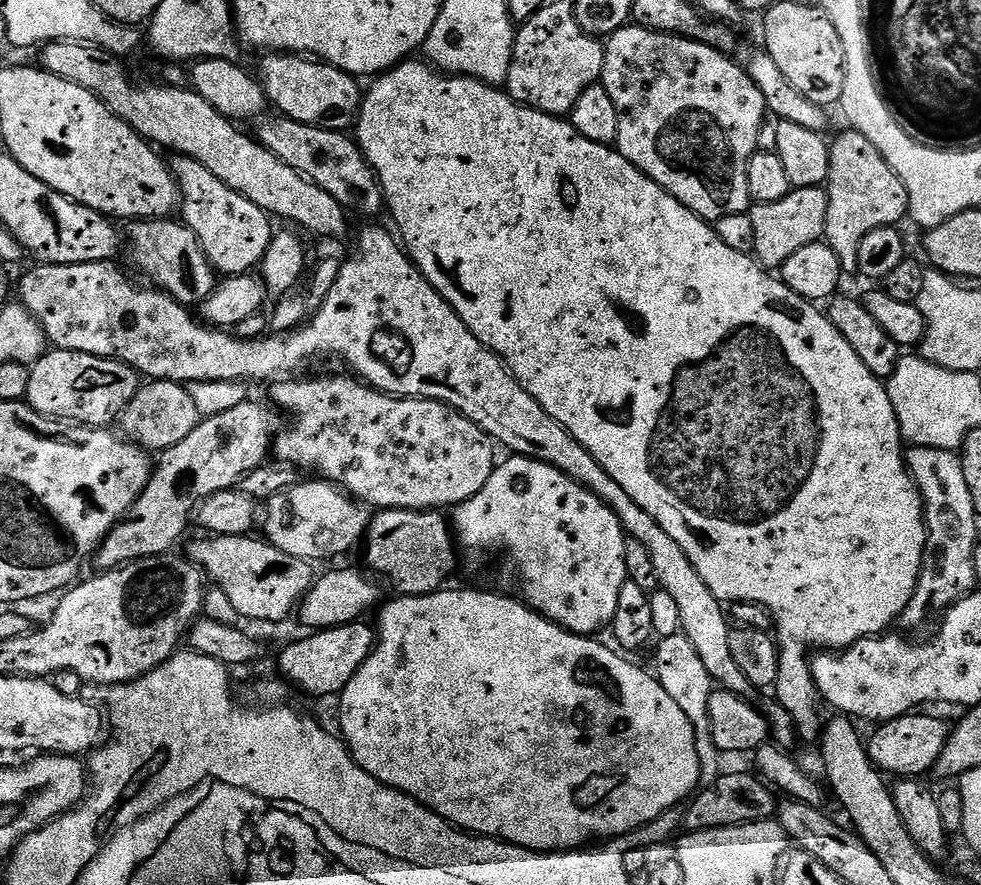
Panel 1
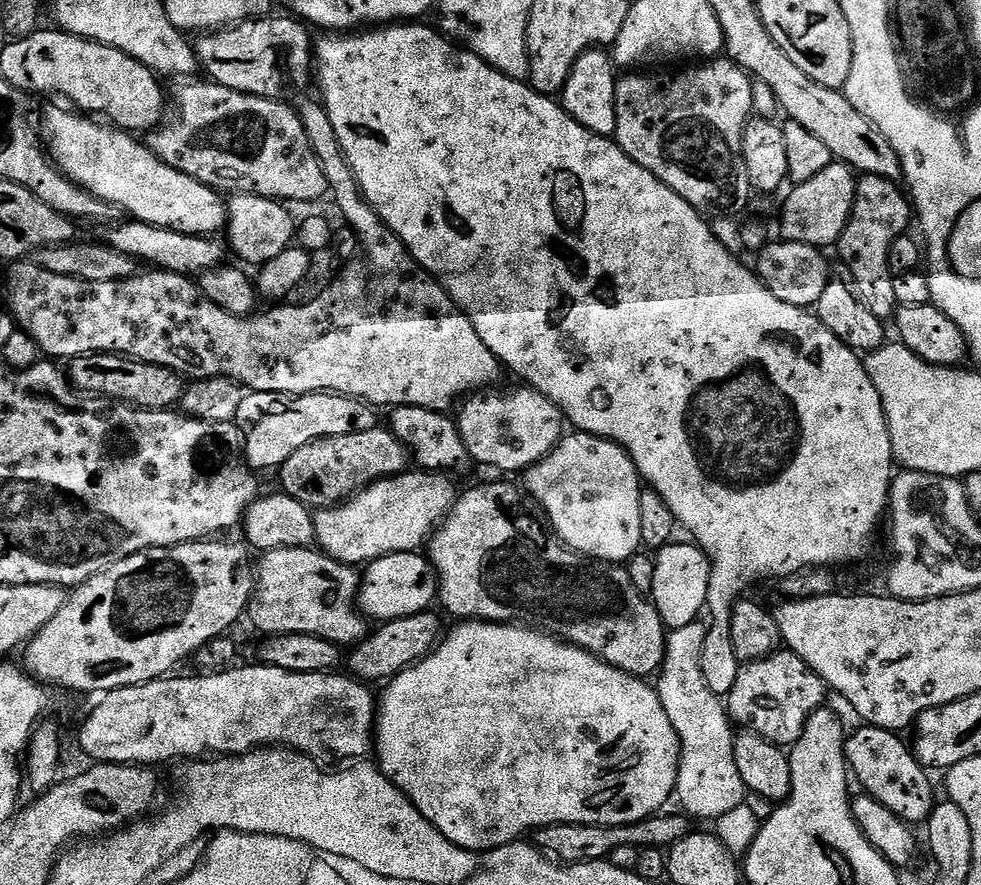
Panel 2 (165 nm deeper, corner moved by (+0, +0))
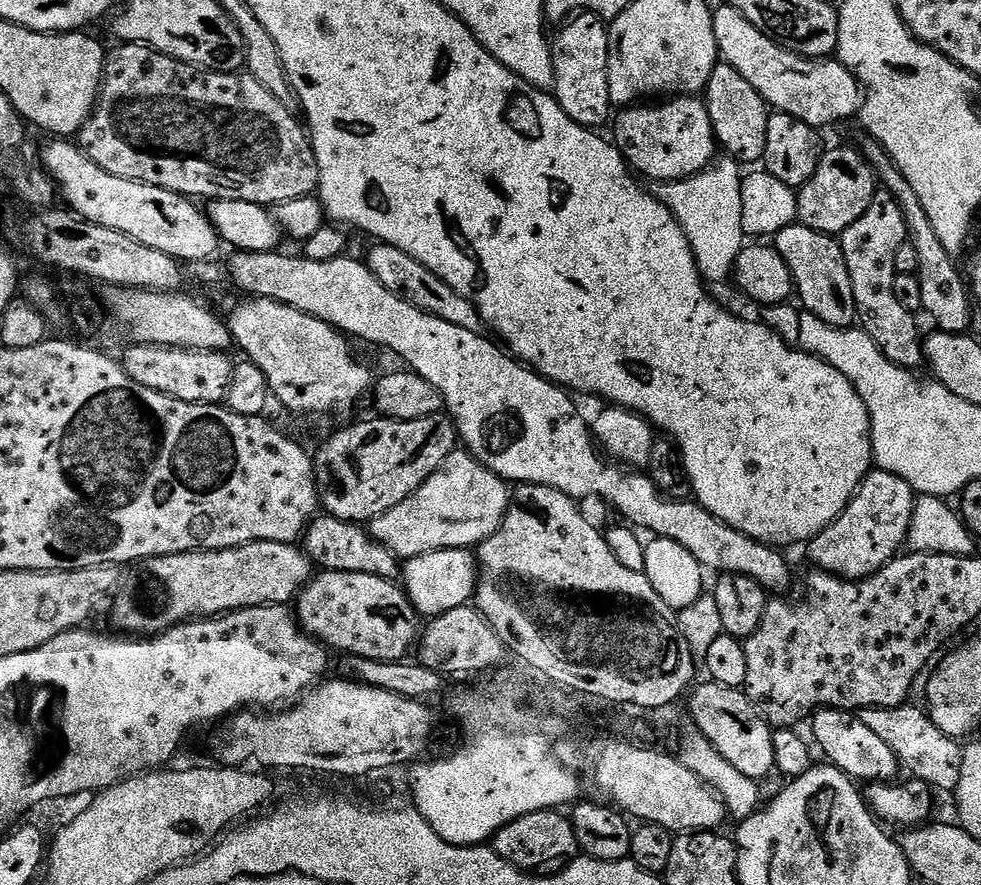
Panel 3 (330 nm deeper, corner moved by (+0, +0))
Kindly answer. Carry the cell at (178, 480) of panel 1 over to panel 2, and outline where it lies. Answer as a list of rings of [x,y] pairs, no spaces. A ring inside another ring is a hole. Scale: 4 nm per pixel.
[[[249,391],[234,421],[242,437],[242,456],[247,467],[279,469],[302,446],[322,438],[334,438],[342,434],[354,434],[377,427],[377,409],[352,396],[340,396],[337,392],[311,392],[291,396],[281,392]]]

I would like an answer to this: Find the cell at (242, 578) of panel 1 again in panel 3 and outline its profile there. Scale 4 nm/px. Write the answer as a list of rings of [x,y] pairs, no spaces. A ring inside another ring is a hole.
[[[317,571],[308,585],[294,601],[294,615],[301,628],[314,640],[329,649],[337,648],[348,658],[370,658],[378,662],[394,662],[405,659],[408,651],[417,647],[422,631],[422,620],[416,608],[408,600],[399,583],[386,578],[374,578],[374,574],[350,574],[349,572]]]

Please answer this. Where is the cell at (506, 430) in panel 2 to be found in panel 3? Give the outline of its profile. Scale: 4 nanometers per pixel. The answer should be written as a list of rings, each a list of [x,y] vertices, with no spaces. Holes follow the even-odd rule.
[[[280,250],[236,252],[233,260],[228,260],[226,264],[231,283],[236,283],[249,297],[282,302],[286,306],[302,310],[332,325],[345,337],[357,336],[368,344],[377,344],[388,352],[397,352],[408,363],[405,365],[411,371],[426,378],[426,382],[430,382],[430,386],[438,390],[444,400],[444,412],[456,428],[459,443],[468,455],[489,468],[494,475],[501,476],[505,482],[516,480],[517,485],[545,484],[554,490],[562,490],[562,494],[577,502],[585,502],[584,500],[590,499],[591,496],[597,496],[598,499],[605,500],[618,515],[625,516],[629,525],[645,533],[652,532],[648,534],[661,540],[678,542],[678,546],[690,550],[700,567],[709,573],[754,578],[769,593],[787,593],[784,591],[792,582],[792,574],[788,570],[787,558],[780,553],[783,551],[777,550],[773,545],[762,544],[759,540],[752,540],[746,534],[726,526],[721,520],[714,518],[714,514],[710,514],[691,499],[665,499],[647,474],[625,470],[612,462],[603,464],[589,421],[584,421],[583,414],[571,400],[573,397],[560,385],[544,379],[540,373],[533,372],[531,368],[506,354],[499,343],[491,344],[484,334],[444,322],[442,318],[404,301],[397,293],[391,293],[382,286],[363,259],[348,260],[349,257],[343,255],[330,262],[314,262],[304,259],[300,254],[283,256],[282,253]]]

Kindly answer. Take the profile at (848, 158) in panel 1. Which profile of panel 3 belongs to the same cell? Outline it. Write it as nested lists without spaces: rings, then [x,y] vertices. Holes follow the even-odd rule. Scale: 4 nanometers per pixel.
[[[886,190],[877,191],[870,202],[866,214],[854,222],[846,231],[841,232],[838,239],[846,254],[846,270],[850,270],[850,282],[854,286],[854,302],[856,303],[856,319],[870,338],[900,368],[916,370],[924,364],[924,346],[922,331],[916,325],[917,317],[905,310],[894,294],[894,278],[897,271],[894,258],[898,254],[898,246],[906,243],[908,227],[904,211],[899,202]]]

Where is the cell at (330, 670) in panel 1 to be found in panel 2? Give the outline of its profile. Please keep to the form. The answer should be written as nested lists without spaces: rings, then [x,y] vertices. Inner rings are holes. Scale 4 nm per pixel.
[[[435,611],[420,612],[416,616],[407,616],[390,620],[379,625],[377,630],[369,631],[368,635],[347,653],[346,664],[349,664],[351,675],[361,682],[381,680],[387,682],[399,672],[404,672],[412,664],[424,659],[436,647],[442,636],[440,620]]]

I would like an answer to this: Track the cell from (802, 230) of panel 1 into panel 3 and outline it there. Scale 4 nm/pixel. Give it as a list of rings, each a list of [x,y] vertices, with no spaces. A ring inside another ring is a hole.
[[[829,147],[824,157],[818,162],[818,170],[796,192],[798,202],[799,223],[810,226],[810,230],[818,230],[827,236],[839,237],[846,231],[870,206],[878,191],[878,177],[868,165],[868,159],[859,147],[832,148]]]

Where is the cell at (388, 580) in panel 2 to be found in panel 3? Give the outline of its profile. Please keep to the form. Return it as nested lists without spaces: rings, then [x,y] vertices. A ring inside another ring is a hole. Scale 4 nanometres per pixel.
[[[447,548],[426,554],[409,556],[402,564],[402,587],[408,600],[421,617],[446,614],[458,606],[468,604],[475,595],[476,560],[467,548]]]

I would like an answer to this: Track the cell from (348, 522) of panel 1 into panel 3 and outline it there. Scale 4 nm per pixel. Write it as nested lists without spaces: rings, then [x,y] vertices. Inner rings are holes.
[[[457,450],[450,454],[450,458],[446,458],[446,462],[437,472],[430,474],[430,478],[426,478],[422,487],[414,490],[410,498],[406,498],[406,502],[398,502],[394,510],[386,510],[386,514],[371,520],[370,531],[378,543],[389,548],[398,558],[447,548],[472,550],[500,529],[510,503],[510,488],[509,492],[508,488],[509,485],[501,476],[494,475],[489,468],[479,464],[473,456],[468,455],[467,451]]]

